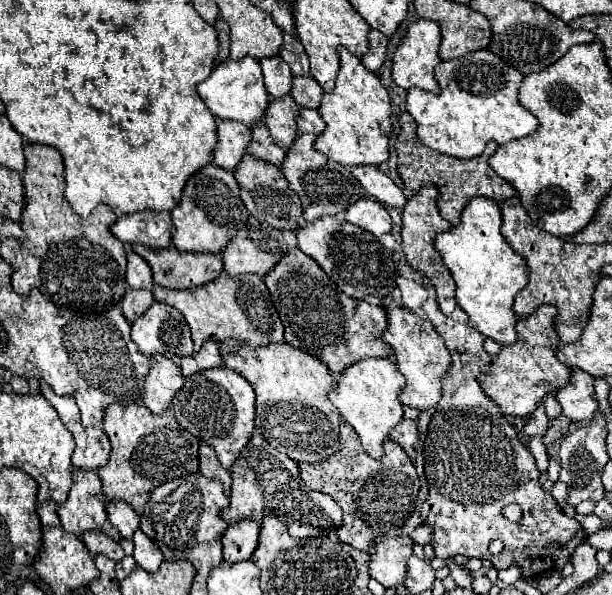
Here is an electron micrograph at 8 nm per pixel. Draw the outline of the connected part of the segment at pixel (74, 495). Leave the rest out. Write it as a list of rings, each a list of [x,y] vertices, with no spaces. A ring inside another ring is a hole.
[[[74,468],[74,486],[66,504],[58,506],[58,516],[66,532],[82,538],[86,532],[106,534],[114,540],[124,540],[106,514],[106,496],[102,494],[102,480],[96,472],[82,472]]]

